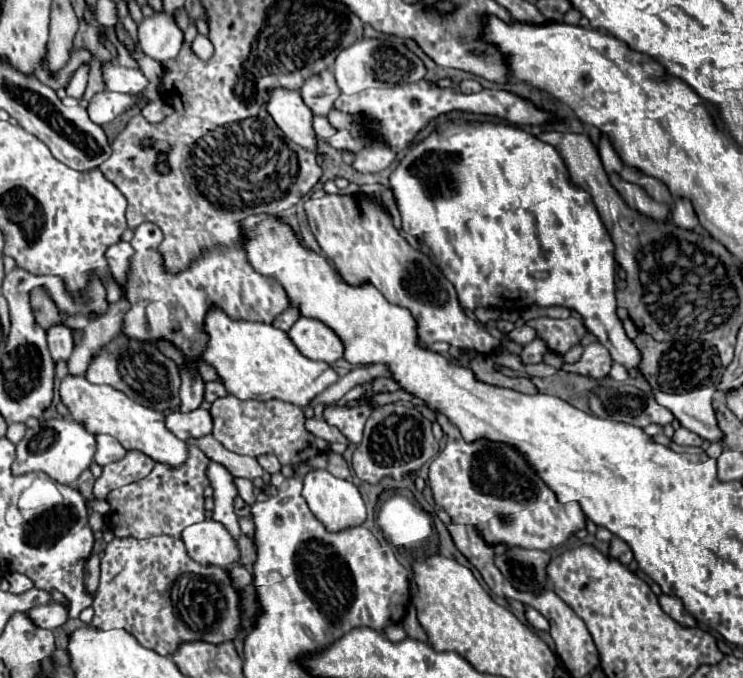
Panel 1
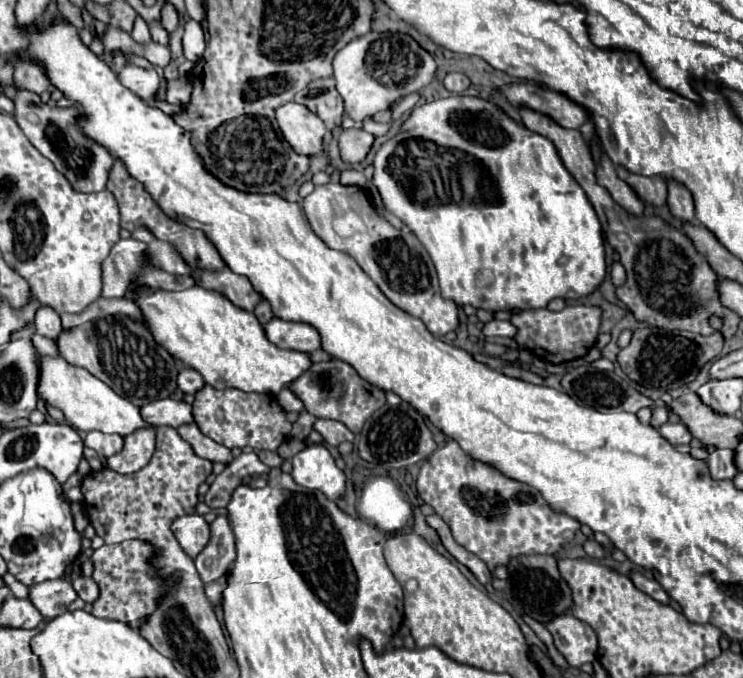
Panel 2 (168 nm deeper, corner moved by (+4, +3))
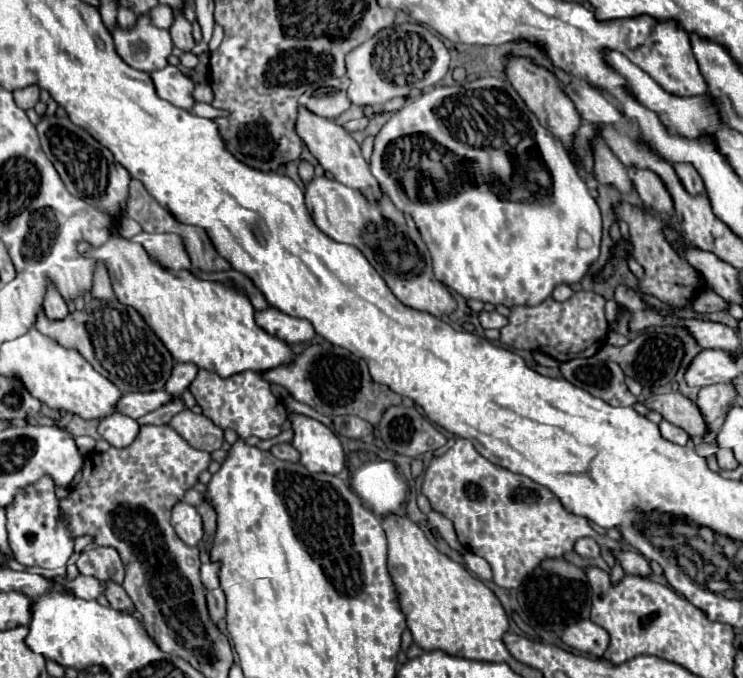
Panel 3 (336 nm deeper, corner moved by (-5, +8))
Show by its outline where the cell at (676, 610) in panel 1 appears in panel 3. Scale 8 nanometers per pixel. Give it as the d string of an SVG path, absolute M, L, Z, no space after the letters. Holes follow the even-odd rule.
M610 550L612 556L620 562L626 574L636 574L636 576L648 576L652 570L648 566L648 560L642 558L638 552L628 552L628 550Z

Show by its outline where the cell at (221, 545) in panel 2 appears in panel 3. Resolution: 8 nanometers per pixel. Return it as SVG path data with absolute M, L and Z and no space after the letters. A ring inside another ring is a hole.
M218 562L202 564L200 578L202 578L202 584L204 584L206 590L212 590L212 588L218 588L220 586L220 582L218 582L218 568L220 568Z

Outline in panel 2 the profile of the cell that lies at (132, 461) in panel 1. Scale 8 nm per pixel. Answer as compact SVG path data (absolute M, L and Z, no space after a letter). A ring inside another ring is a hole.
M139 429L125 437L125 445L119 453L105 459L105 467L121 475L137 473L149 463L153 449L155 449L155 429Z

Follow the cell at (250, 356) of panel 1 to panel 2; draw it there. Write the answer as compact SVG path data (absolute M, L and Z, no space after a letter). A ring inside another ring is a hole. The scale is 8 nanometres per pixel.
M191 287L177 293L153 293L143 289L137 297L137 305L143 309L155 341L183 365L199 371L205 383L215 389L221 389L223 383L225 387L235 387L247 393L257 391L277 395L283 387L291 385L291 381L311 369L307 353L273 345L253 313L235 307L217 291Z

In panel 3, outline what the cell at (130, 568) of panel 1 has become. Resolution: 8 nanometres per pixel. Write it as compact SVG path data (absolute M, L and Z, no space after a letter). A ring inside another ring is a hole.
M92 548L84 550L76 562L80 574L94 576L98 580L112 580L122 584L124 564L114 548Z

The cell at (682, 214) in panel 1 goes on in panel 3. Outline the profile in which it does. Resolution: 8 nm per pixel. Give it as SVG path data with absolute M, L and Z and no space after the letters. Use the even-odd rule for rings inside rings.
M674 164L674 170L690 194L704 194L704 182L692 164Z

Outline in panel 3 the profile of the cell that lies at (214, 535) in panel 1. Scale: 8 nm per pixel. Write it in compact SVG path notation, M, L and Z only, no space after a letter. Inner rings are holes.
M178 502L172 508L172 526L176 530L176 534L188 544L188 546L198 546L198 542L202 540L202 518L196 512L194 506L186 504L186 502Z

